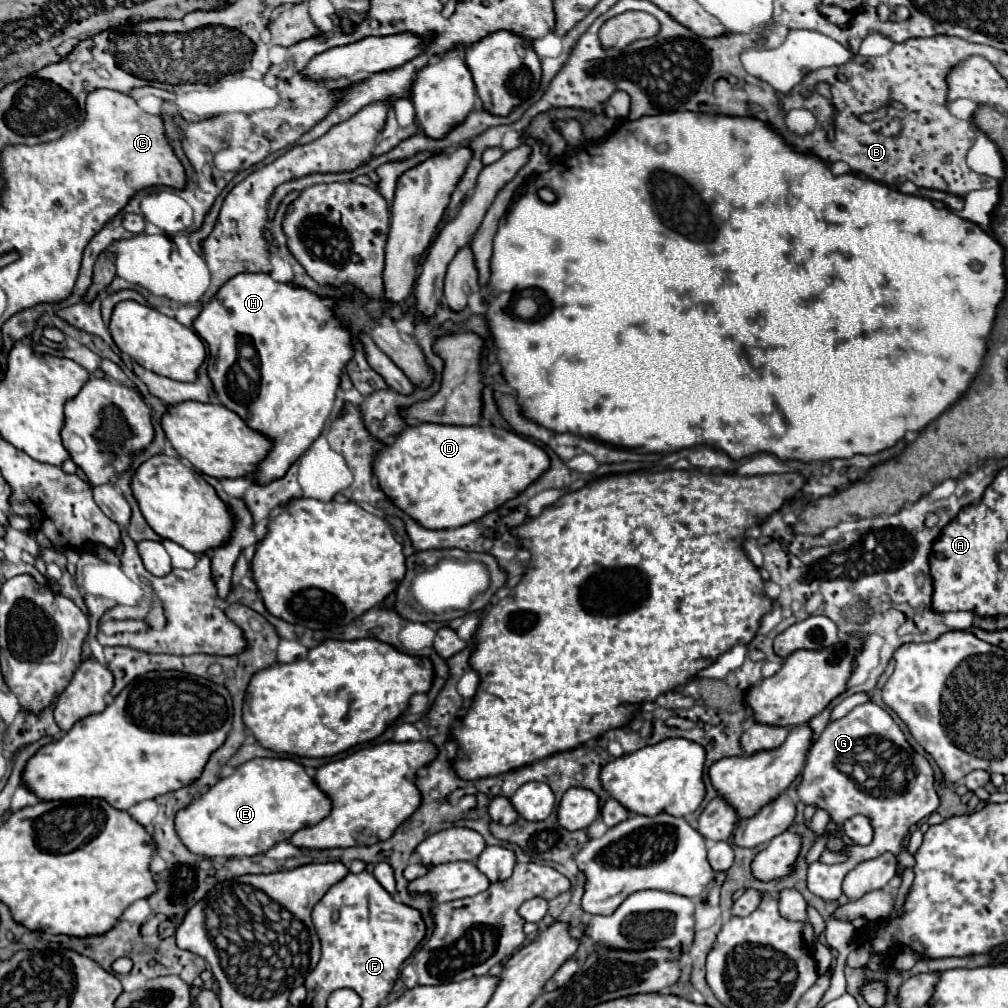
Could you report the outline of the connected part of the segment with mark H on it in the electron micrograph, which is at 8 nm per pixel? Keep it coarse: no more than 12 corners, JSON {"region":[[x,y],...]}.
{"region":[[238,274],[206,304],[218,400],[286,474],[352,358],[324,298]]}

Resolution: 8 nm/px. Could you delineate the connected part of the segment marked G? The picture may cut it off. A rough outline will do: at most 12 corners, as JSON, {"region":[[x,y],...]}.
{"region":[[870,700],[826,726],[796,794],[872,844],[810,864],[808,890],[844,876],[940,806],[930,762]]}

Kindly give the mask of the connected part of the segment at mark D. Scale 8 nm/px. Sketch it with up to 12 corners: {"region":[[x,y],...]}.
{"region":[[416,424],[374,462],[424,528],[458,528],[550,468],[494,426]]}

